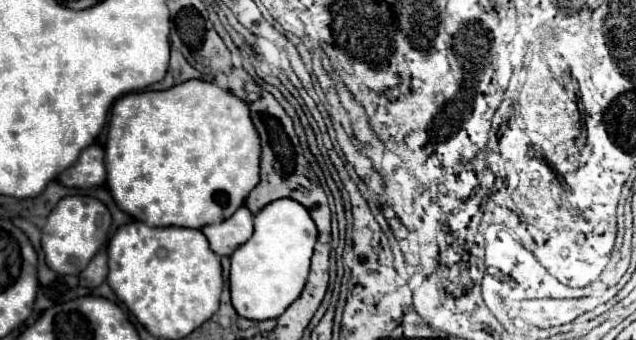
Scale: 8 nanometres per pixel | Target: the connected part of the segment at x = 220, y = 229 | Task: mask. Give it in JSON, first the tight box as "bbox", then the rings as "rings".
{"bbox":[201,205,253,255],"rings":[[[241,205],[237,213],[221,223],[201,229],[217,255],[231,255],[237,245],[245,243],[253,233],[253,213]]]}

